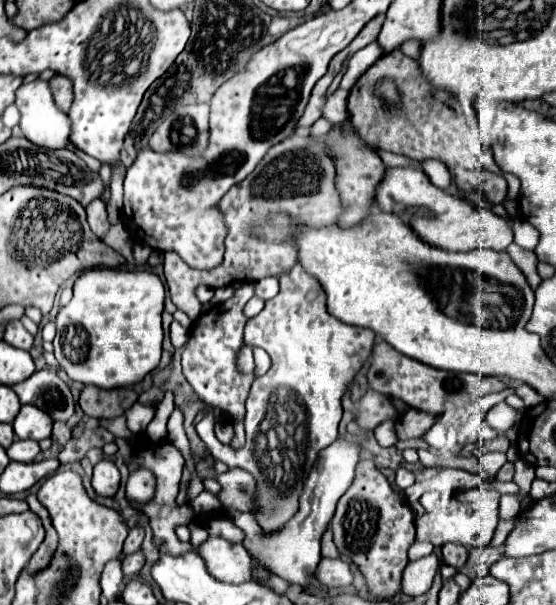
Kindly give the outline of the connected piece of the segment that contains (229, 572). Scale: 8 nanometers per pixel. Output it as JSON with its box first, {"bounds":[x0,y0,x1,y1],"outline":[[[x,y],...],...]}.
{"bounds":[198,536,252,584],"outline":[[[208,536],[208,540],[202,542],[198,550],[214,578],[232,584],[240,584],[252,578],[250,576],[252,560],[242,544],[234,544],[218,536]]]}

